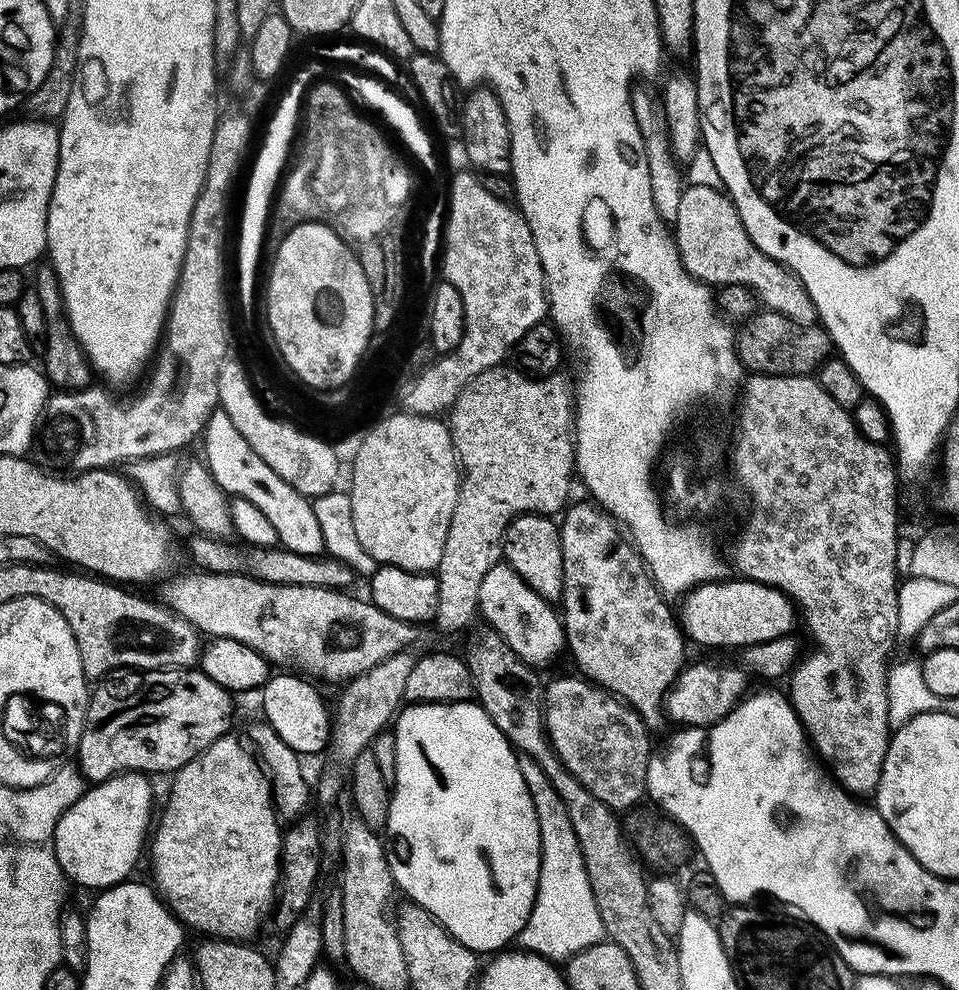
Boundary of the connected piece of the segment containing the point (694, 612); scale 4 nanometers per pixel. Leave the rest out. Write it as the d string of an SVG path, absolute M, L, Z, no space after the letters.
M725 578L714 580L710 584L699 584L683 597L680 612L678 608L678 623L687 639L696 644L705 644L708 648L734 648L741 650L756 643L770 642L779 636L789 635L791 629L798 624L798 609L782 590L774 586L766 586L757 580L743 578Z

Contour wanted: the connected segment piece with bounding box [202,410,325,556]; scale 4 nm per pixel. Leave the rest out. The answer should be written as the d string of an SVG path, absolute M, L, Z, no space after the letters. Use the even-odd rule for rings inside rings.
M221 410L213 412L203 430L203 440L203 463L213 482L229 497L248 500L258 506L258 510L266 514L270 526L274 526L276 539L283 547L303 556L319 556L325 551L322 529L312 509L313 501L271 470L230 422L230 415Z

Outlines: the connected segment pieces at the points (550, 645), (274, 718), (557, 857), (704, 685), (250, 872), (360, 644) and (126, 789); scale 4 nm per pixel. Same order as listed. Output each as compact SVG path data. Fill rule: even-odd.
M501 562L486 570L486 578L482 578L479 615L482 618L484 615L487 627L501 636L518 659L526 664L548 664L560 651L565 651L564 621L561 613L552 608L555 607L530 590L530 586L526 586L526 582L522 582L520 575L508 564Z
M269 675L264 687L259 689L260 704L264 707L263 719L290 746L290 750L300 753L301 757L308 758L315 752L320 752L329 747L334 725L333 713L329 710L324 696L311 684L311 679L303 675L276 676Z
M521 755L519 762L526 790L530 790L530 798L538 814L540 873L536 901L526 926L520 931L518 944L523 951L533 952L545 960L566 962L574 954L605 939L602 918L590 890L590 878L582 862L578 837L574 835L574 826L570 826L570 814L562 798L558 798L558 790L554 790L550 778L544 773L542 766L534 762L534 758Z
M689 663L672 684L666 697L666 716L669 721L677 720L677 725L707 729L718 723L727 712L736 707L746 695L749 677L744 668L727 668L724 664Z
M229 734L227 736L223 736L222 738L218 738L215 742L213 742L209 746L209 748L206 751L204 751L202 754L198 754L197 756L195 756L193 760L191 760L190 762L186 762L186 766L182 766L171 777L172 793L170 793L168 796L168 805L166 805L164 808L164 814L160 820L160 825L158 825L159 820L158 823L155 825L154 833L152 836L152 839L154 838L154 840L152 842L151 839L150 842L150 848L152 844L152 876L153 876L153 878L151 877L151 879L154 881L155 889L159 892L159 895L163 897L163 899L166 901L169 909L171 909L171 911L175 913L175 915L179 917L179 919L183 921L183 923L187 925L189 929L197 928L197 930L200 932L208 932L204 934L207 934L209 937L219 938L221 940L234 940L237 942L248 942L253 939L251 936L254 935L255 932L258 931L259 928L263 926L264 919L266 919L267 916L269 919L270 913L273 911L274 905L278 899L278 885L280 883L280 878L281 878L282 821L280 817L276 815L276 806L275 804L272 803L272 785L270 783L269 777L266 775L265 769L262 767L255 751L253 751L253 749L249 747L249 745L245 743L243 739L241 740L242 741L240 741L239 738L235 736L235 734Z
M242 572L193 573L165 579L160 590L161 603L194 625L203 635L250 645L275 667L300 666L300 670L310 672L309 675L316 674L330 682L344 684L394 653L409 649L418 636L419 631L415 625L402 622L401 619L386 614L372 601L354 598L350 596L351 593L341 589L301 584L270 584L250 574L244 576L245 573Z
M126 772L123 776L115 776L109 780L104 780L100 784L92 784L91 787L85 791L82 798L78 798L78 802L74 802L74 806L70 806L70 810L66 810L66 814L62 814L62 818L58 822L56 827L56 833L54 834L54 846L56 847L56 857L60 863L61 870L64 871L65 877L69 881L72 880L76 884L81 884L84 888L96 888L95 890L103 890L105 888L113 888L116 884L123 884L125 880L129 879L133 875L132 867L140 860L140 847L145 847L146 838L144 842L144 835L149 835L150 825L152 820L152 784L147 775L138 772Z

